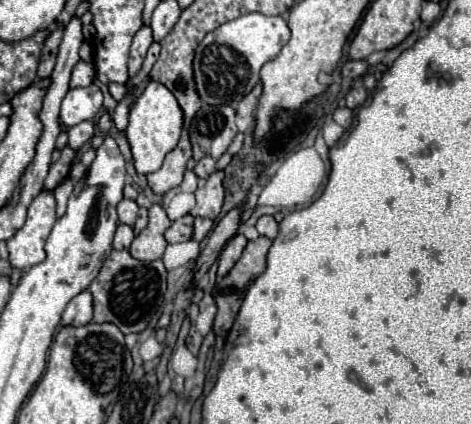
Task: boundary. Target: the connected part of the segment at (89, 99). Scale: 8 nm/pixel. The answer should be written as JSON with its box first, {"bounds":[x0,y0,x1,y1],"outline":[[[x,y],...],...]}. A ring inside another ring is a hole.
{"bounds":[60,84,102,128],"outline":[[[96,84],[86,88],[74,88],[68,90],[68,94],[62,100],[60,120],[72,128],[84,120],[92,120],[102,106],[102,92]]]}

